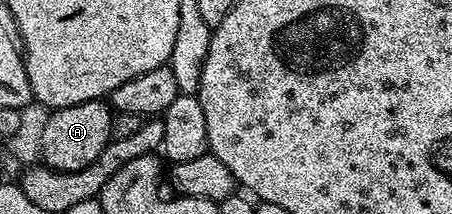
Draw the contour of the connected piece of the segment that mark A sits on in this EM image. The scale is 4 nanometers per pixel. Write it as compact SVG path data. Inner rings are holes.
M104 99L86 101L82 105L55 108L48 116L46 127L42 132L41 147L38 150L39 158L44 158L41 159L43 166L51 167L54 171L77 171L90 165L102 153L102 149L106 149L106 145L113 140L113 114L111 106Z

